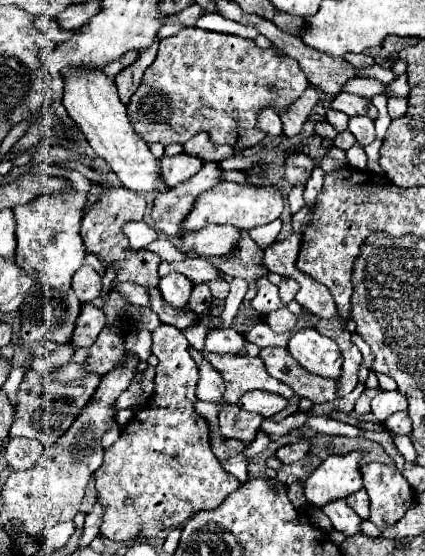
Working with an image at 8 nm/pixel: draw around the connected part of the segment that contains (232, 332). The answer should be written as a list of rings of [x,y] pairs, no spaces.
[[[210,329],[206,335],[208,349],[212,353],[246,353],[244,351],[244,335],[236,329]]]

